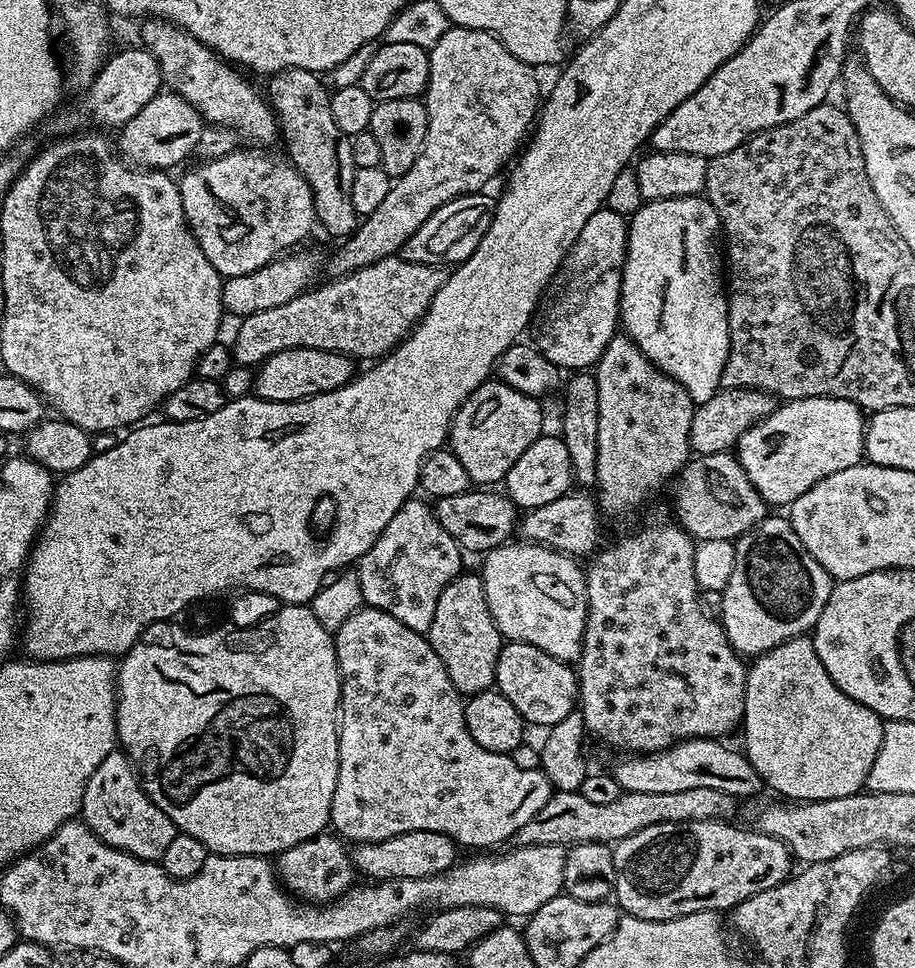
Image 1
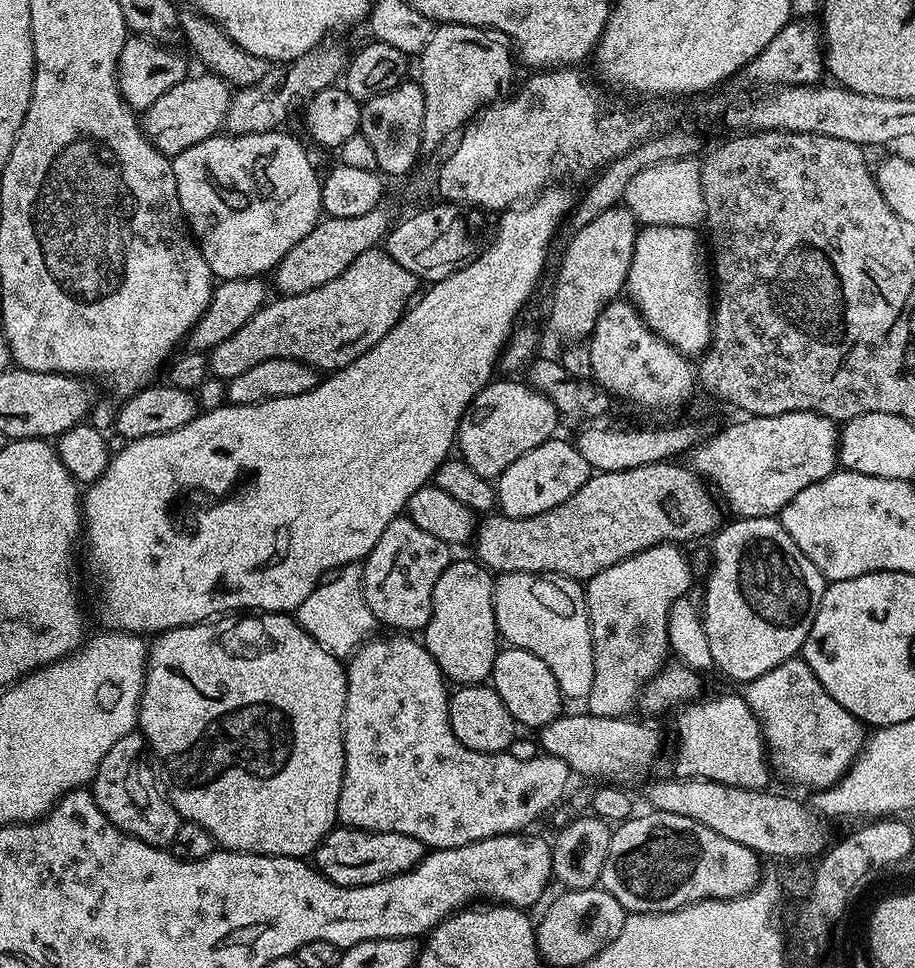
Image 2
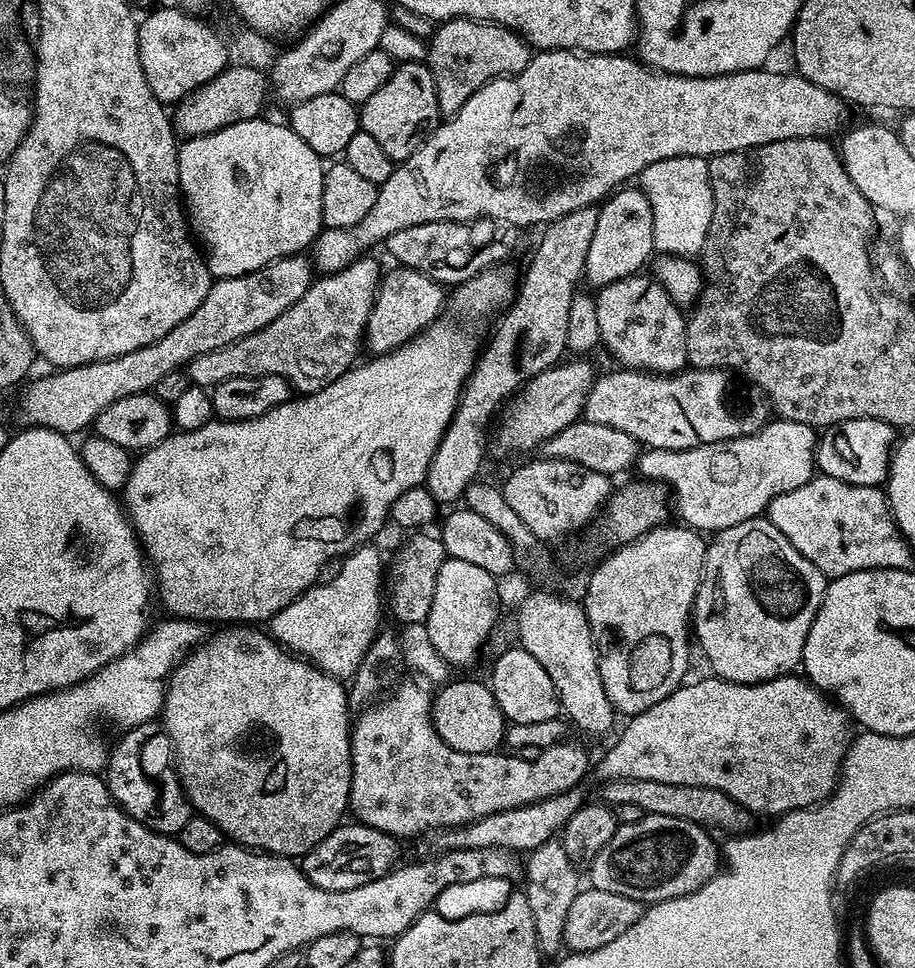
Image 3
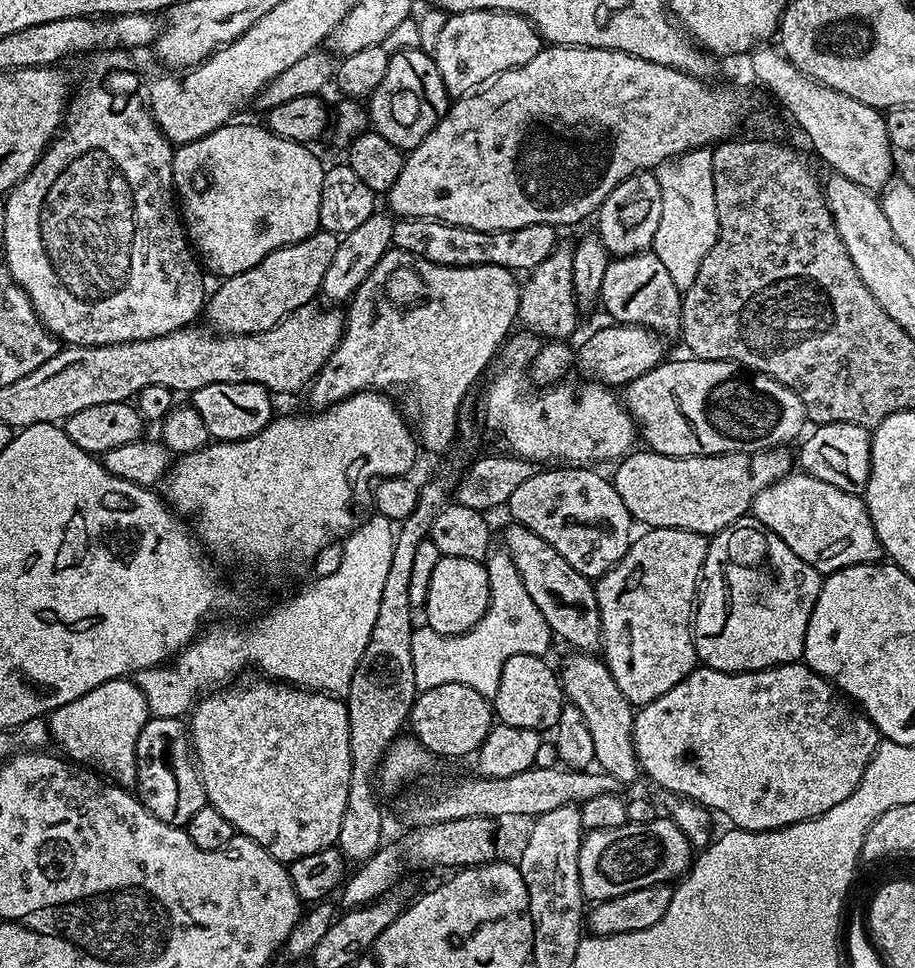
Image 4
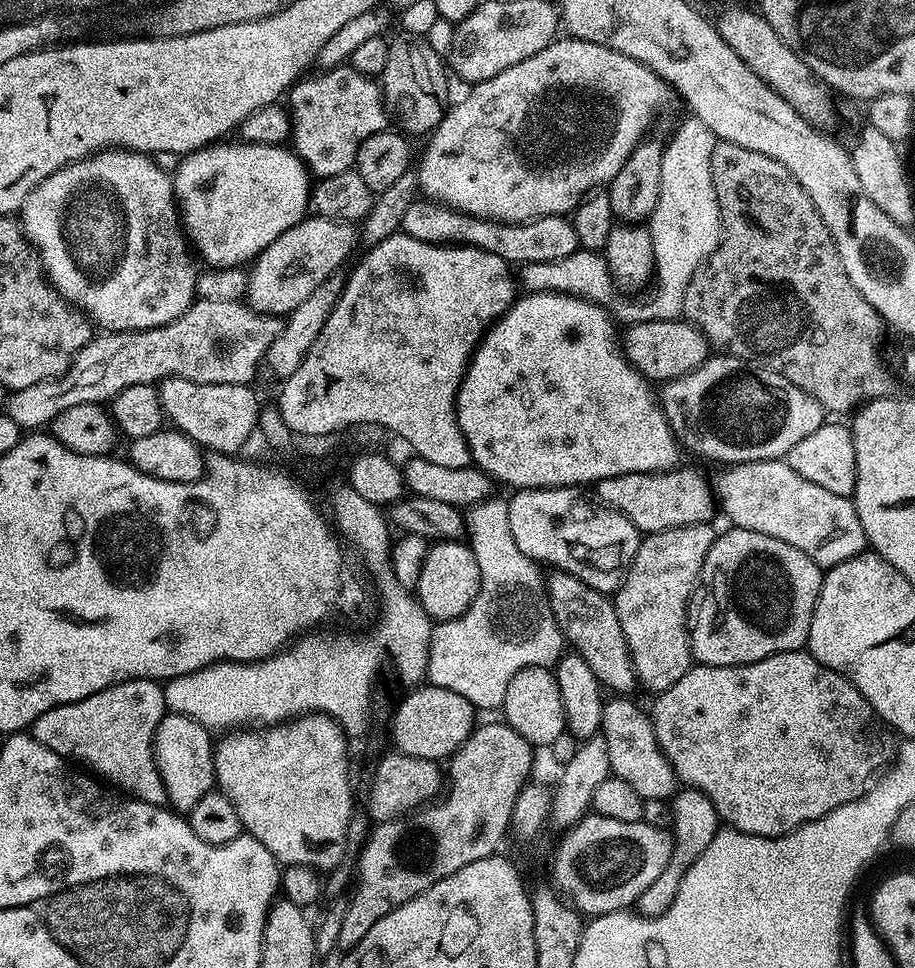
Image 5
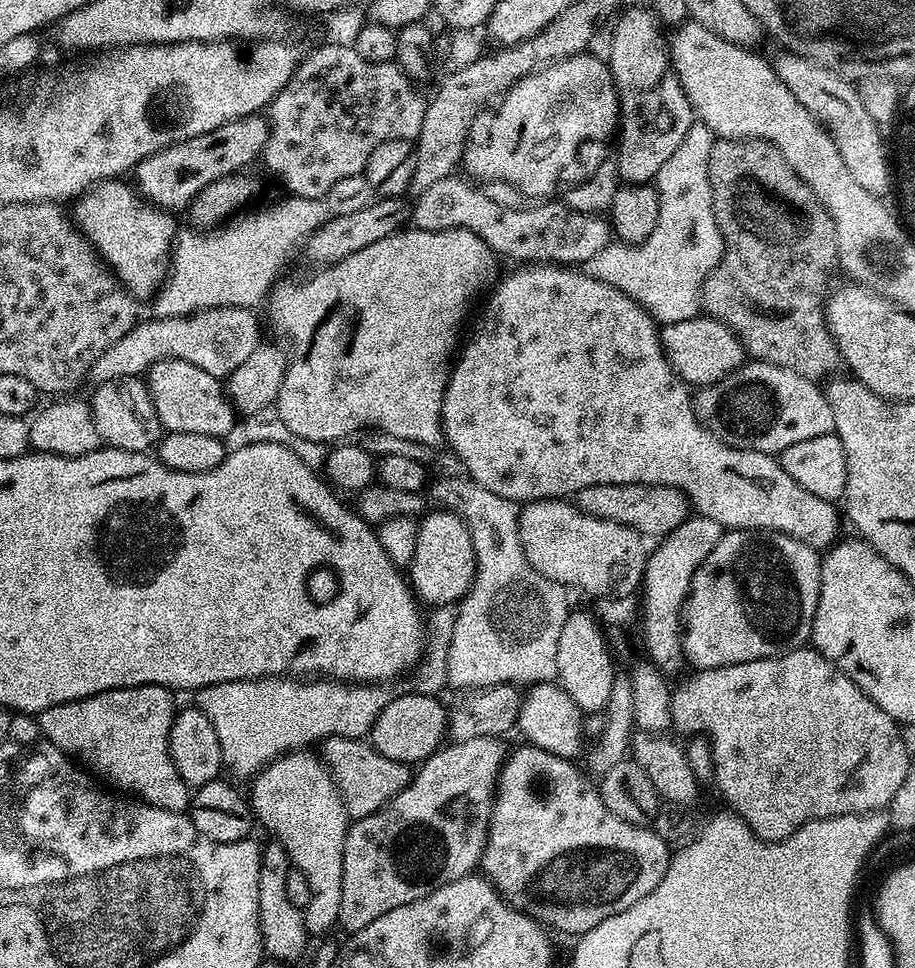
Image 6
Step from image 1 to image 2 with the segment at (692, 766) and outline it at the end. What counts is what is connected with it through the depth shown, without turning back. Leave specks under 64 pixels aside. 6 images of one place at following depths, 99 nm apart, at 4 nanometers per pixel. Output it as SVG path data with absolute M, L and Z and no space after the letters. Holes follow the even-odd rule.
M581 710L577 716L562 714L539 729L539 747L554 758L562 758L580 776L605 776L608 782L624 782L644 776L660 752L660 732L652 724L639 724L633 718L593 716Z

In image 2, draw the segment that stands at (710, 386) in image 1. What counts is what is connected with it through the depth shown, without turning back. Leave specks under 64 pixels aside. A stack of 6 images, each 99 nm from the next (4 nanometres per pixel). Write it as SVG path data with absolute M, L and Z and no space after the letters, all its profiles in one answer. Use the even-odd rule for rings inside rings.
M649 224L641 227L636 233L634 258L628 271L627 295L635 304L640 316L670 346L674 346L684 356L699 358L703 356L708 343L712 341L712 313L714 311L714 288L710 283L710 264L706 259L706 248L700 245L696 237L696 228L682 226L654 226Z

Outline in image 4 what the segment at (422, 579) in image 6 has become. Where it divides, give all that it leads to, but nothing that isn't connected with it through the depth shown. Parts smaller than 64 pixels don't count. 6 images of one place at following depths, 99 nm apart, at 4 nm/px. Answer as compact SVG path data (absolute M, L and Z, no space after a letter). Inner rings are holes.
M441 556L434 574L430 574L430 590L422 612L427 627L438 630L443 636L457 636L468 632L486 614L490 602L488 570L481 561L470 558L450 558Z

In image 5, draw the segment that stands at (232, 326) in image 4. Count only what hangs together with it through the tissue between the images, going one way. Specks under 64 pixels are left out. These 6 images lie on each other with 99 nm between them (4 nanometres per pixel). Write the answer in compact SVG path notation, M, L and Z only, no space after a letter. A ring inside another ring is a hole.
M309 215L299 220L286 234L278 234L266 250L262 250L251 265L252 273L246 276L246 303L253 312L277 318L287 317L326 278L330 278L345 266L348 255L358 244L358 228L347 220L331 220L325 216Z

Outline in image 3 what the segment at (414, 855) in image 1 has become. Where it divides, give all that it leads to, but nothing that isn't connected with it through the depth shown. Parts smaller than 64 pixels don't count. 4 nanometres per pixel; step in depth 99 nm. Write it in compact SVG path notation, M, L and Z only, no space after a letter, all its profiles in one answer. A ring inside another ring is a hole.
M359 822L348 823L341 823L340 827L326 834L326 838L322 838L322 842L318 842L318 846L311 848L299 861L306 878L322 890L341 892L366 886L366 882L374 882L392 871L401 859L401 841L397 837Z

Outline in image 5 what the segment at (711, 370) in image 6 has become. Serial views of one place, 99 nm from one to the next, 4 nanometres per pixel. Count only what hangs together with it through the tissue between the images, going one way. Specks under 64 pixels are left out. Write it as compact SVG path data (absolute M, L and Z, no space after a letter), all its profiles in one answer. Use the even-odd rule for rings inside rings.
M651 320L627 325L622 336L622 347L632 365L650 382L667 382L690 374L710 355L710 345L704 333L687 320Z

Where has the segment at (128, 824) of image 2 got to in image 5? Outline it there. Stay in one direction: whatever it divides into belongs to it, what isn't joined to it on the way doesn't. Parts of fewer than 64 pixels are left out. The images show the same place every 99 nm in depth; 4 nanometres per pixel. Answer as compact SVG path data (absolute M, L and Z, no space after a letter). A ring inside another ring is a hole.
M168 712L154 734L152 749L158 774L162 774L162 782L168 787L171 807L181 814L191 812L194 806L198 806L198 798L213 791L216 782L213 733L198 722L194 722L194 718L177 712Z

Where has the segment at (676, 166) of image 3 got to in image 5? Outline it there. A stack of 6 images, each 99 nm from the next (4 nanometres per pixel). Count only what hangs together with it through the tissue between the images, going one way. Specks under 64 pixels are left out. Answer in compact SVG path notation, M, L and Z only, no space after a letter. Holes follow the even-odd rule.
M689 115L687 119L677 126L672 141L664 144L662 154L662 186L658 190L658 202L650 217L652 249L656 263L654 287L644 294L649 296L644 296L641 300L628 300L625 304L614 308L615 319L624 326L651 320L681 319L684 314L686 286L690 286L690 278L694 278L694 270L698 270L704 259L720 245L720 207L718 194L714 194L714 174L710 166L710 154L714 154L717 138L714 130L710 130L710 126L702 122L702 118Z

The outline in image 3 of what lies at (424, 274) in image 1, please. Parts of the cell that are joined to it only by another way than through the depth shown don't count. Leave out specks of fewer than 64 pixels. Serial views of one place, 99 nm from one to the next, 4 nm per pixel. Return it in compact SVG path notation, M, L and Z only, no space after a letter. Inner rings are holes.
M361 255L359 260L354 261L350 266L346 266L340 272L330 272L321 275L319 278L313 279L312 285L306 290L306 294L302 294L302 298L298 298L298 302L294 302L294 306L290 306L282 314L278 314L278 318L274 318L274 322L270 322L270 326L266 326L262 330L258 330L254 334L250 334L246 338L242 338L238 342L234 342L230 346L222 346L218 350L210 350L210 354L202 354L198 358L194 358L191 364L187 365L186 371L189 381L193 385L211 390L216 385L226 382L231 376L277 376L283 380L287 380L292 385L297 393L307 394L310 392L317 392L326 387L330 382L334 382L342 374L346 374L349 368L357 363L360 348L362 352L362 345L366 340L366 333L368 330L368 319L372 313L372 307L376 302L376 289L380 287L382 279L382 267L376 260L371 260L371 255Z

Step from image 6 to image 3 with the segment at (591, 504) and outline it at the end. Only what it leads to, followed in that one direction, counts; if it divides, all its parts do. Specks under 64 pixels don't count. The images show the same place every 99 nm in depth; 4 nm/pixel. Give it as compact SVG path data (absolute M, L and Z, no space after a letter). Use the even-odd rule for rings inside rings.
M769 419L767 426L749 436L734 438L726 442L703 444L697 448L686 450L666 450L665 448L649 448L639 453L638 469L645 481L663 484L667 487L674 501L674 512L681 516L683 523L704 534L715 534L730 526L738 526L738 522L746 522L763 517L768 511L768 504L782 494L790 494L790 490L798 490L806 482L810 482L816 467L817 429L806 426L802 422Z

